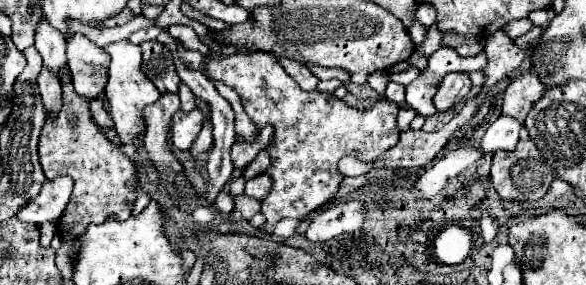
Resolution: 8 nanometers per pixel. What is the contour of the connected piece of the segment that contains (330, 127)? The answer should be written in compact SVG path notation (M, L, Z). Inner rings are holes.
M179 45L179 53L181 53L183 61L189 61L189 65L193 69L205 71L211 79L231 85L243 99L245 113L251 117L251 121L257 125L257 129L261 129L267 123L271 123L275 127L275 137L267 145L267 151L273 157L271 167L267 169L267 175L273 177L273 189L269 191L267 199L261 201L261 213L267 217L263 231L267 231L267 233L273 233L275 223L285 217L305 219L311 211L315 211L317 207L321 207L323 203L327 203L333 197L333 193L339 187L339 181L343 179L337 171L337 163L343 155L353 155L359 161L373 163L381 153L385 153L389 147L393 147L399 141L399 131L397 131L397 123L395 123L399 109L395 103L391 103L387 99L379 99L369 111L357 111L353 107L347 107L341 99L333 97L331 93L319 93L319 91L307 93L297 85L297 81L293 77L289 77L283 71L283 67L277 63L277 59L269 59L265 55L267 51L255 51L253 55L227 55L221 61L207 59L205 65L203 65L203 55L197 51L185 51Z

